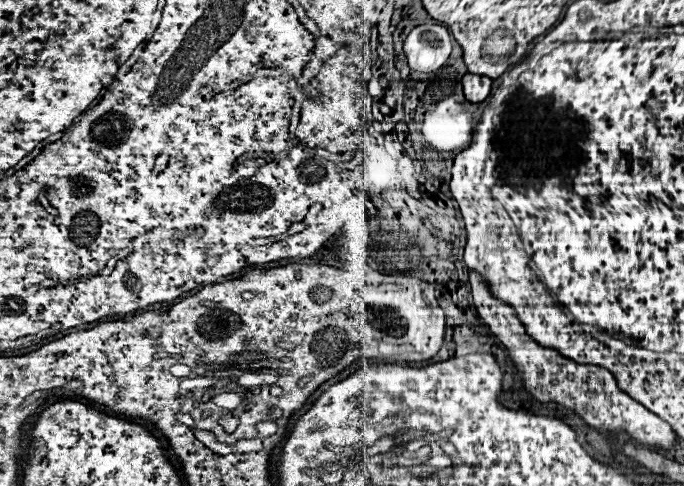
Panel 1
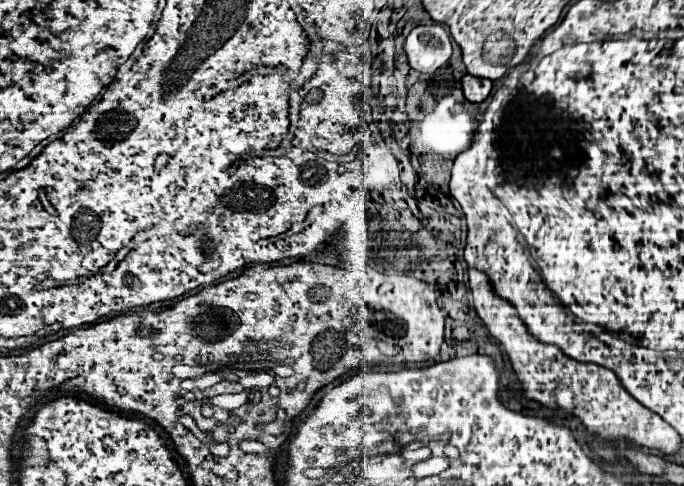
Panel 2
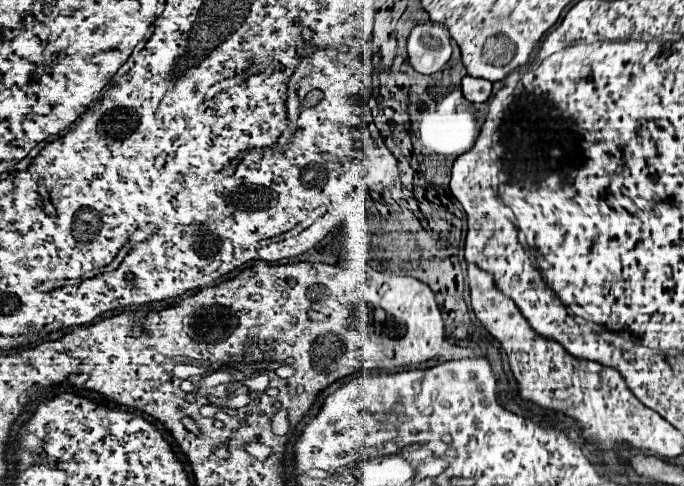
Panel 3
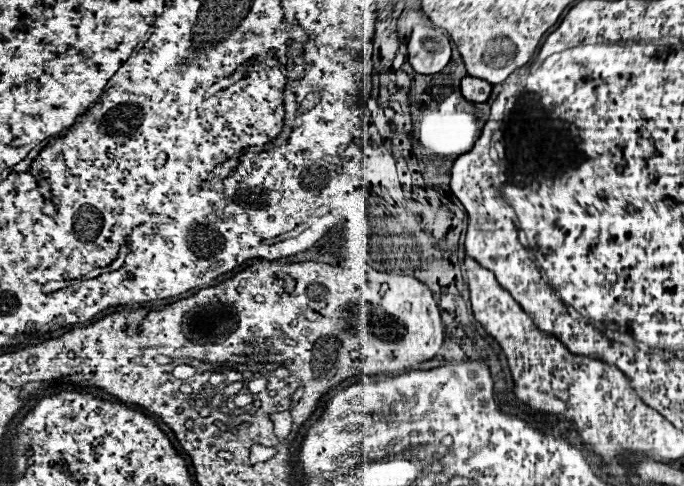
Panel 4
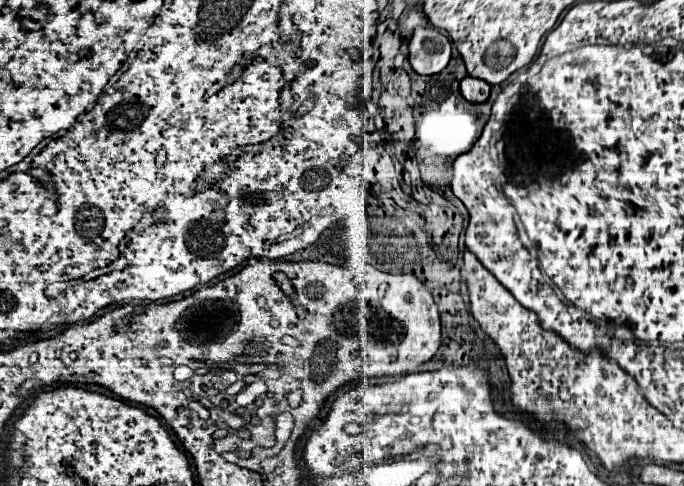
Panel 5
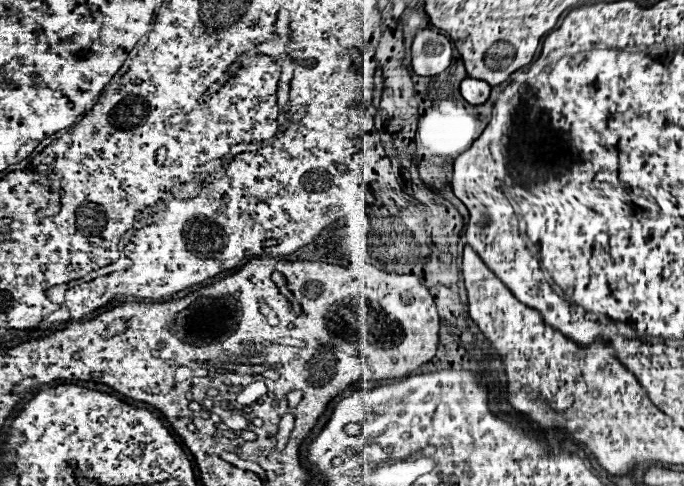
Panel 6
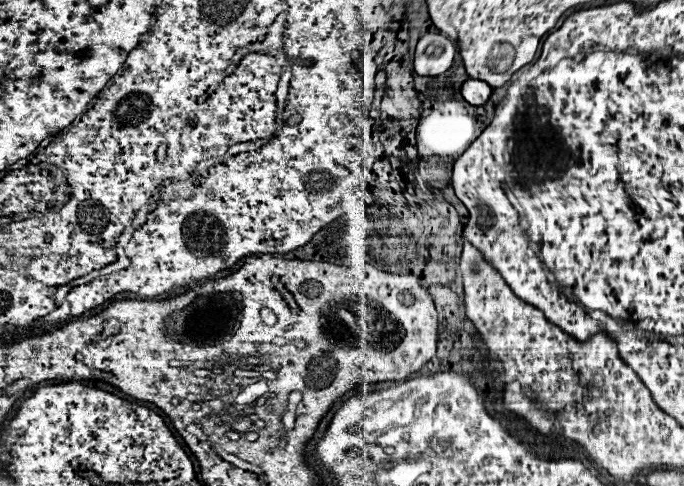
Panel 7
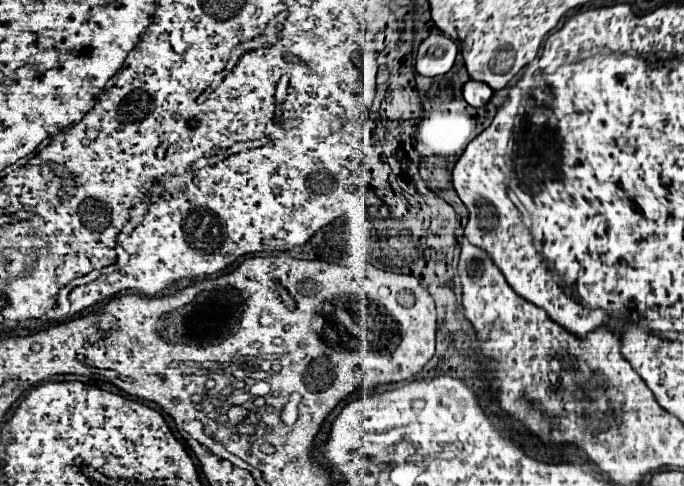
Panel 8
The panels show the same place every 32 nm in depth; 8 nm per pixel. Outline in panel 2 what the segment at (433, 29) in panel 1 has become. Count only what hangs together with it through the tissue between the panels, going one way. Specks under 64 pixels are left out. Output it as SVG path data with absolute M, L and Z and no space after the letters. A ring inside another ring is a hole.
M440 24L416 26L408 34L404 50L410 68L424 74L432 74L442 68L452 54L450 32Z

